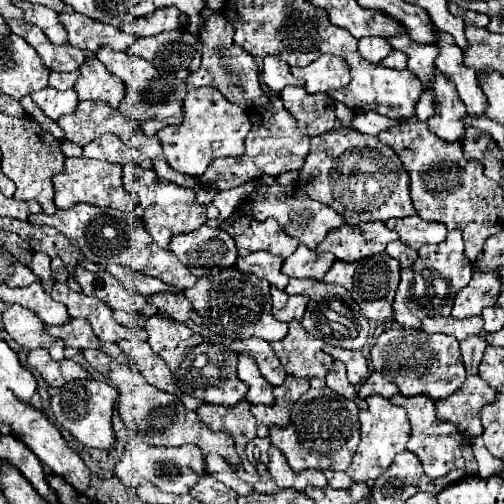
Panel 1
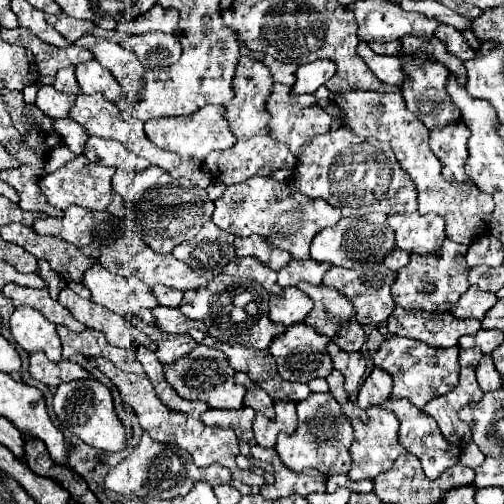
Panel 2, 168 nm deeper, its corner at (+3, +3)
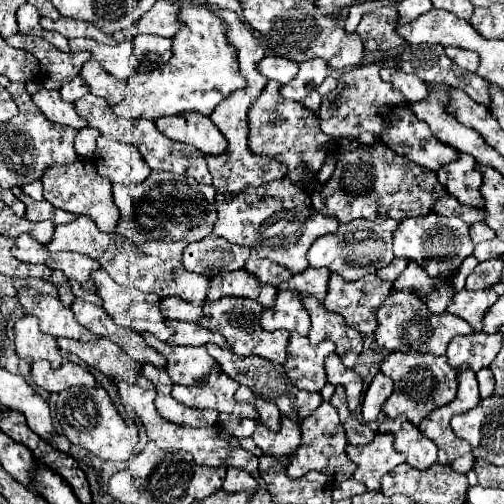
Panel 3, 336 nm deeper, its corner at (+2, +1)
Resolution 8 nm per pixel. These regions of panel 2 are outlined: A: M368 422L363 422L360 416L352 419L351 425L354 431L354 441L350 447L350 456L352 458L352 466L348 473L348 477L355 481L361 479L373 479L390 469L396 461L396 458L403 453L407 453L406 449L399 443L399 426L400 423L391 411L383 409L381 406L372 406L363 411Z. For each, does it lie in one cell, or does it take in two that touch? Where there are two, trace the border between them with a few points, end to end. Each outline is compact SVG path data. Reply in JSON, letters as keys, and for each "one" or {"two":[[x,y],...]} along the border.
{"A":"one"}

